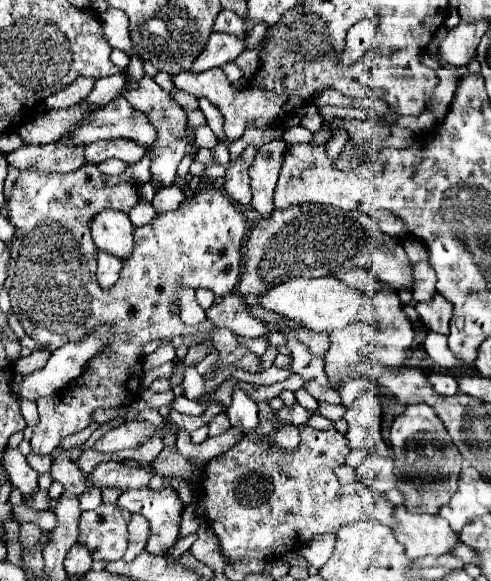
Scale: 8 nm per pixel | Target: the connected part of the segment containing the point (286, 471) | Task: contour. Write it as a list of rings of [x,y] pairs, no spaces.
[[[301,426],[301,444],[297,450],[271,450],[267,446],[267,438],[269,436],[259,438],[255,432],[249,432],[231,450],[211,458],[205,464],[205,516],[209,518],[209,526],[219,538],[221,554],[227,562],[243,558],[263,560],[271,558],[273,554],[275,558],[281,558],[285,552],[301,548],[319,534],[335,534],[339,526],[359,520],[375,520],[393,528],[393,504],[389,504],[381,492],[373,492],[371,496],[371,490],[359,480],[351,484],[339,484],[335,466],[345,464],[345,458],[349,454],[347,438],[343,434],[339,434],[337,430],[315,430],[309,426]]]

